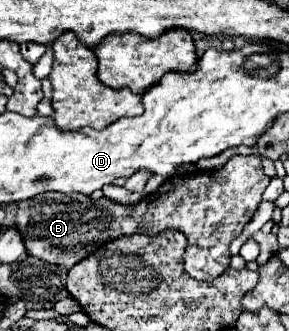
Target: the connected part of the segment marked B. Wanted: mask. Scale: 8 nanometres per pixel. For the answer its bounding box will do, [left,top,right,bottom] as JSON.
[17,156,269,280]

